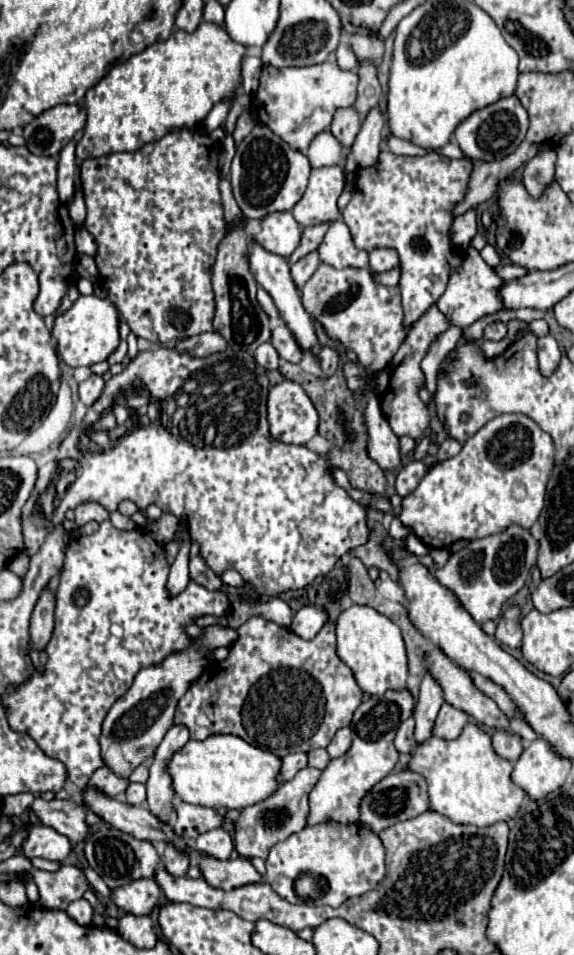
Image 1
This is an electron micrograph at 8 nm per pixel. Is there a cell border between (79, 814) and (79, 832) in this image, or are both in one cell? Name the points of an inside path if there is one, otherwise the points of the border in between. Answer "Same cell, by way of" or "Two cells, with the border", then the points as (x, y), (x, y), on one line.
Same cell, by way of (76, 823)

